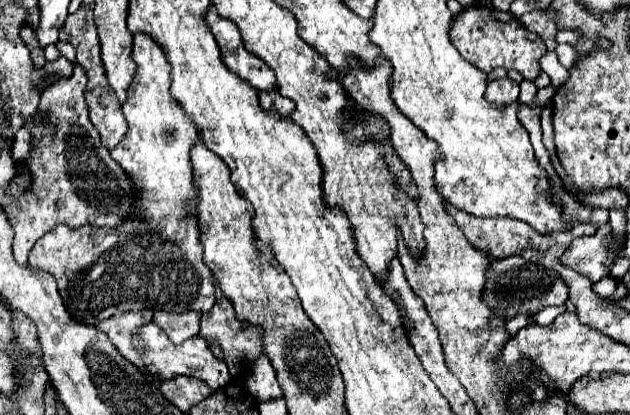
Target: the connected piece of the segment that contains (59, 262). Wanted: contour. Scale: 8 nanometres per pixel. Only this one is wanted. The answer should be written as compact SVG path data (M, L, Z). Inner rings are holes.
M146 32L134 34L132 60L136 62L136 72L132 84L128 86L128 98L122 104L122 112L128 120L128 132L120 144L112 150L112 158L126 170L140 190L144 200L142 216L132 216L116 228L68 228L56 226L46 232L30 250L28 264L44 272L50 272L58 282L58 292L64 300L66 310L76 318L76 322L98 324L114 314L142 308L166 308L176 312L196 310L206 312L214 306L214 282L210 284L210 270L202 262L200 234L196 226L196 210L190 200L194 196L194 176L190 164L190 146L198 138L196 124L186 116L184 108L172 96L172 74L170 62L164 48Z

